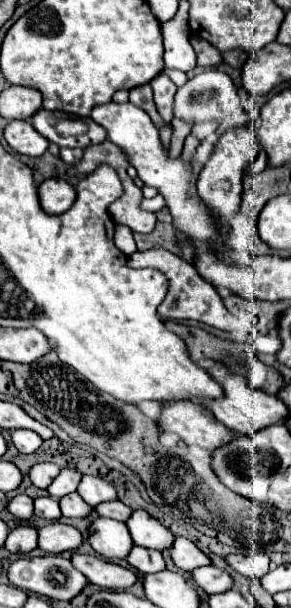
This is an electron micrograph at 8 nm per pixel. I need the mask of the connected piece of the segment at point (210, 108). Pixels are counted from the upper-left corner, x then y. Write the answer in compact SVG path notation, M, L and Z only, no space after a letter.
M207 70L193 76L175 94L175 116L201 122L223 120L239 108L239 94L231 78L219 70Z

